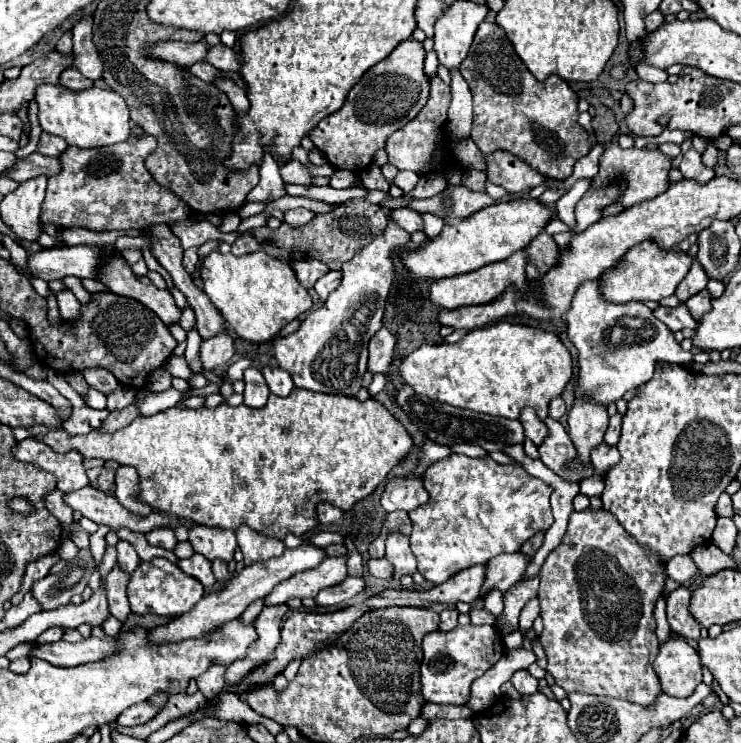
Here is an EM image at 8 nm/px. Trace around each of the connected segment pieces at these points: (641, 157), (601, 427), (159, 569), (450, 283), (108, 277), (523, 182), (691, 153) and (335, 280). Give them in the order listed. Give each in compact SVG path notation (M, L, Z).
M612 144L610 148L604 150L602 160L600 160L600 172L598 176L592 180L592 188L604 188L606 184L610 184L616 176L624 176L624 180L628 182L628 188L624 190L620 202L624 206L634 206L640 204L644 200L650 200L662 192L666 192L666 188L670 186L668 182L668 172L672 168L672 158L662 154L660 150L648 150L648 148L620 148L618 144Z
M574 400L568 412L568 434L578 450L574 468L582 468L582 462L590 462L590 450L598 446L608 428L606 404L590 404L590 400Z
M152 558L150 562L140 562L140 566L130 574L126 596L132 612L138 616L186 614L204 596L204 586L196 578L184 574L174 562L166 558Z
M518 250L498 264L486 264L486 266L478 268L476 272L466 272L466 274L452 276L452 278L446 278L446 280L436 280L430 288L430 300L434 304L442 306L442 308L454 310L454 308L460 308L460 306L470 306L470 304L476 306L476 304L494 302L506 288L514 288L518 294L526 296L528 288L526 288L524 270L526 270L526 252Z
M110 256L98 270L98 280L104 282L110 292L144 304L156 312L164 324L174 324L182 316L172 294L168 290L158 290L148 276L136 276L122 256Z
M494 152L492 156L484 158L488 162L488 180L506 188L508 194L518 194L546 182L542 174L532 170L528 164L524 164L510 152Z
M690 148L684 154L684 160L680 164L680 172L684 174L684 178L692 178L692 180L696 180L700 184L706 184L708 180L712 180L716 176L716 172L712 168L702 164L702 158L694 148Z
M330 270L326 276L322 276L322 278L316 282L314 290L318 292L318 296L320 296L322 300L326 300L328 294L330 294L332 290L338 288L340 280L342 280L342 272L334 272L334 270Z

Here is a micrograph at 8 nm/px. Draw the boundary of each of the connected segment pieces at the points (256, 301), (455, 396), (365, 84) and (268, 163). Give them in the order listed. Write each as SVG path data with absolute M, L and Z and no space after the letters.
M212 252L202 264L204 292L212 304L220 310L222 318L236 330L242 340L268 342L288 322L312 308L312 296L298 284L290 262L266 256L266 252L254 252L244 256Z
M496 322L486 328L470 330L462 340L456 344L424 344L414 350L404 362L400 364L400 374L404 384L412 386L416 394L428 396L438 402L446 402L450 406L502 416L502 418L518 418L520 410L530 406L536 414L544 420L548 418L548 404L552 398L558 398L566 384L572 380L572 356L570 350L560 342L554 332L546 332L532 326L518 326L510 322Z
M408 38L394 52L372 66L360 82L350 90L344 106L324 118L312 132L310 140L326 160L338 170L350 170L354 174L370 166L376 150L384 148L386 136L400 130L404 124L414 120L426 106L430 94L430 80L424 72L424 48L420 42Z
M264 154L262 166L260 166L260 182L246 196L246 202L270 202L286 196L286 188L278 170L280 166L274 162L274 158L270 154Z

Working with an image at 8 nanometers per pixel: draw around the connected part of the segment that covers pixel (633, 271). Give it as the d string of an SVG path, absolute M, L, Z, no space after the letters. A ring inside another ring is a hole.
M644 240L642 244L630 248L630 252L626 252L622 262L618 262L614 268L604 272L604 276L598 280L600 292L604 300L616 304L626 304L630 300L638 300L638 302L662 300L674 294L676 286L686 276L690 266L692 266L692 256L688 256L688 252L682 252L678 248L664 250L658 248L654 240Z

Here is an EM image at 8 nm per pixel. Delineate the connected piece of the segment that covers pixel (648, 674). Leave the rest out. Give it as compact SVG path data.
M604 508L572 512L568 530L562 542L548 554L540 570L540 616L544 620L544 634L540 638L548 656L546 672L554 676L554 682L568 694L598 694L622 698L634 704L650 706L658 694L662 694L658 674L652 668L658 656L658 640L654 634L654 604L664 592L666 584L664 560L658 560L654 552L642 548Z

